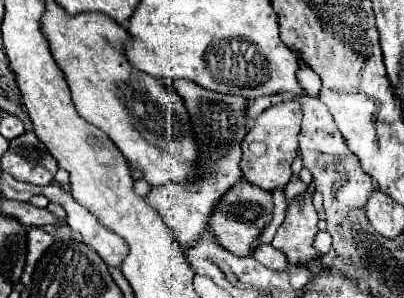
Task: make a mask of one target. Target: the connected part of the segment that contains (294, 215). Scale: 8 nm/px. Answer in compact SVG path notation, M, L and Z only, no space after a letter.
M311 196L305 198L305 204L299 206L295 200L287 206L285 222L279 226L271 246L281 250L291 264L315 264L319 262L317 250L313 248L313 234L317 234L317 210L313 208Z

